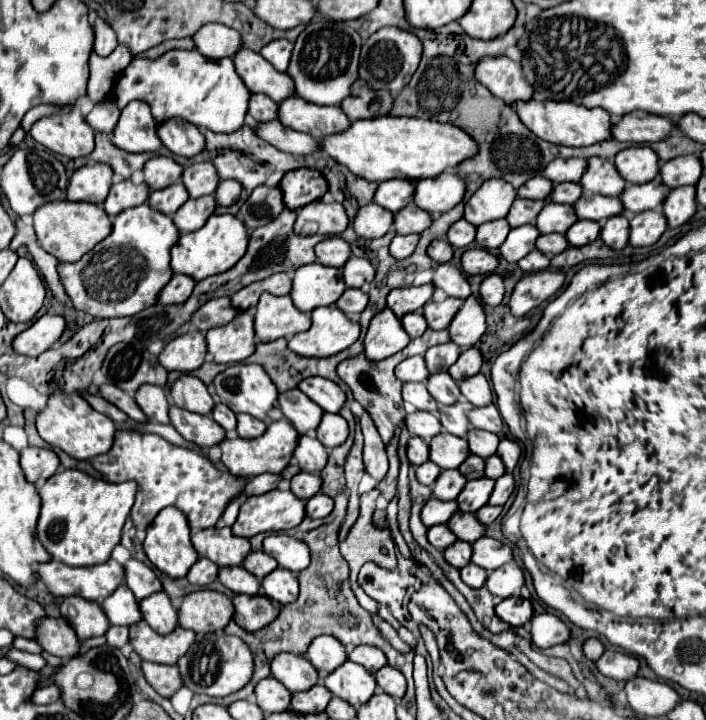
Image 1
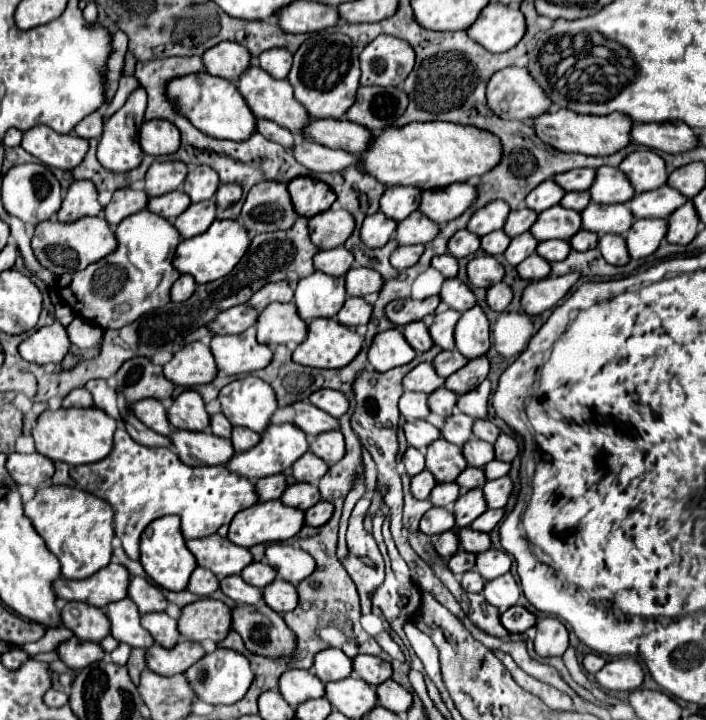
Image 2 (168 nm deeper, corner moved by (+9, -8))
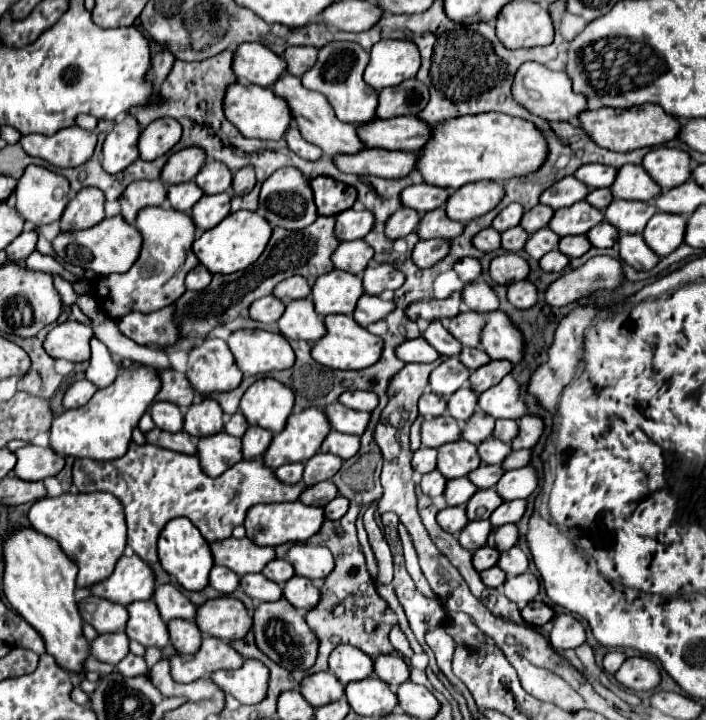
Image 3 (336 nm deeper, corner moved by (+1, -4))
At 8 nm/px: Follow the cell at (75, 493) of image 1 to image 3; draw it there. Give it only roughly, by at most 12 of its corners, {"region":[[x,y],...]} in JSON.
{"region":[[62,493],[28,513],[78,565],[78,587],[112,575],[126,547],[112,493]]}

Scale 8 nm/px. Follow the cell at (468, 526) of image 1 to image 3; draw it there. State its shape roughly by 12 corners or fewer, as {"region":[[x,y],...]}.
{"region":[[516,525],[496,527],[488,545],[508,551],[518,543]]}

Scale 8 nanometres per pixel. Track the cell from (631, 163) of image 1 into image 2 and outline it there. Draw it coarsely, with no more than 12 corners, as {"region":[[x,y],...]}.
{"region":[[634,151],[618,169],[636,193],[658,189],[668,179],[664,159]]}

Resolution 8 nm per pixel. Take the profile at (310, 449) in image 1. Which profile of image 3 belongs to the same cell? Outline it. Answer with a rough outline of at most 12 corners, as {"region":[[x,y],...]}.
{"region":[[316,453],[306,461],[304,483],[316,485],[332,479],[342,459],[330,453]]}

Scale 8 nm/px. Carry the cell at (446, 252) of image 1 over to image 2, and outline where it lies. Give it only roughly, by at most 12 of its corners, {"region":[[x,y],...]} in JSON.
{"region":[[450,253],[434,257],[432,267],[456,277],[458,261]]}

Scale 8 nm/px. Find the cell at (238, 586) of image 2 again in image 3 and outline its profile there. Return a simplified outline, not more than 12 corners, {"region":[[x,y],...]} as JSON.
{"region":[[262,573],[244,575],[240,587],[256,601],[276,601],[282,587]]}

